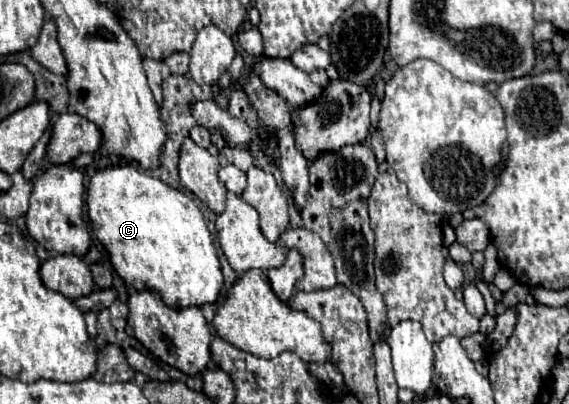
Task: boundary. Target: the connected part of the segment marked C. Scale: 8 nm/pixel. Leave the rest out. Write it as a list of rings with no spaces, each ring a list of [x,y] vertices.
[[[132,165],[96,171],[88,183],[88,219],[110,255],[114,271],[132,289],[156,289],[166,305],[214,303],[224,277],[200,207],[184,191],[142,175]]]

